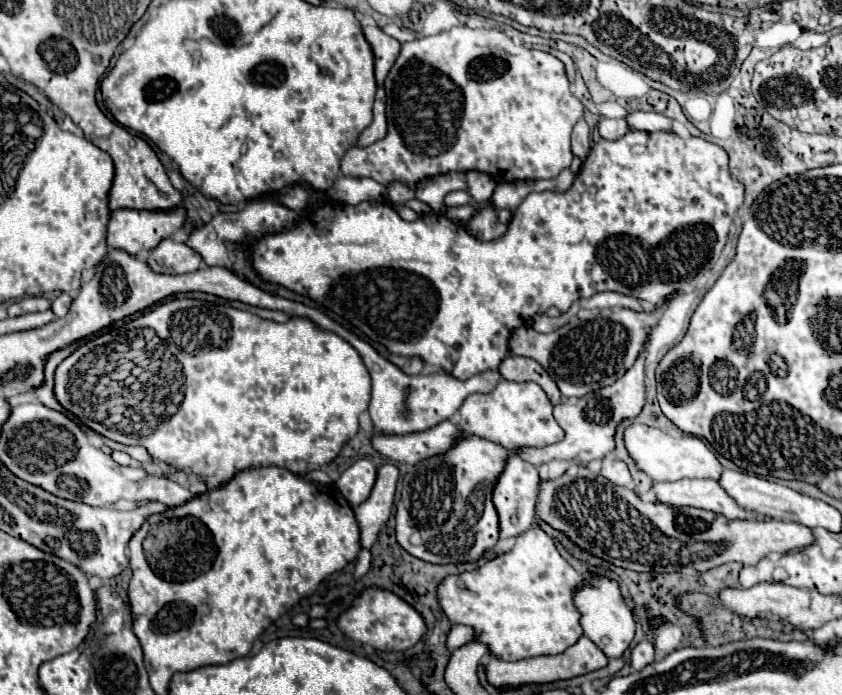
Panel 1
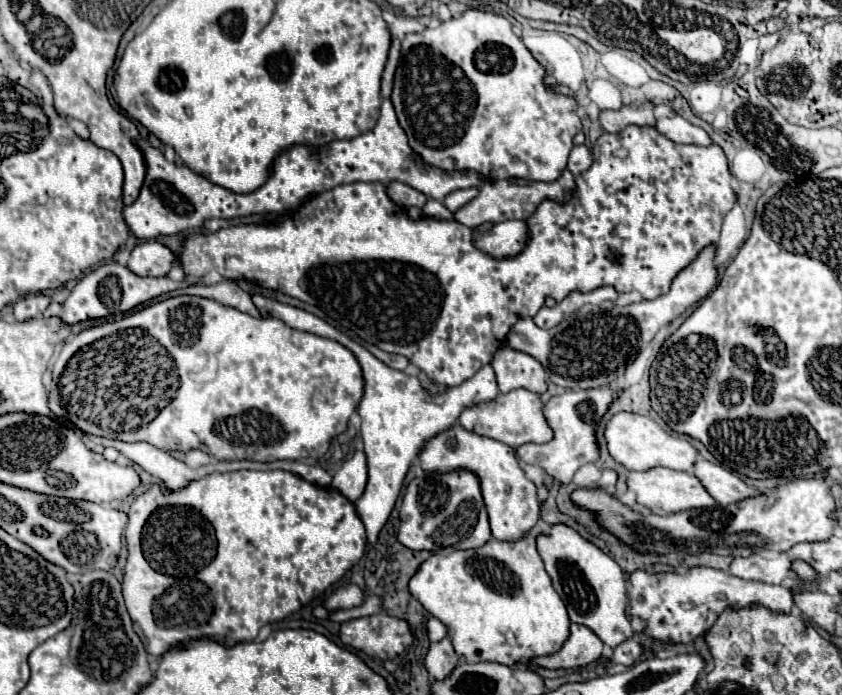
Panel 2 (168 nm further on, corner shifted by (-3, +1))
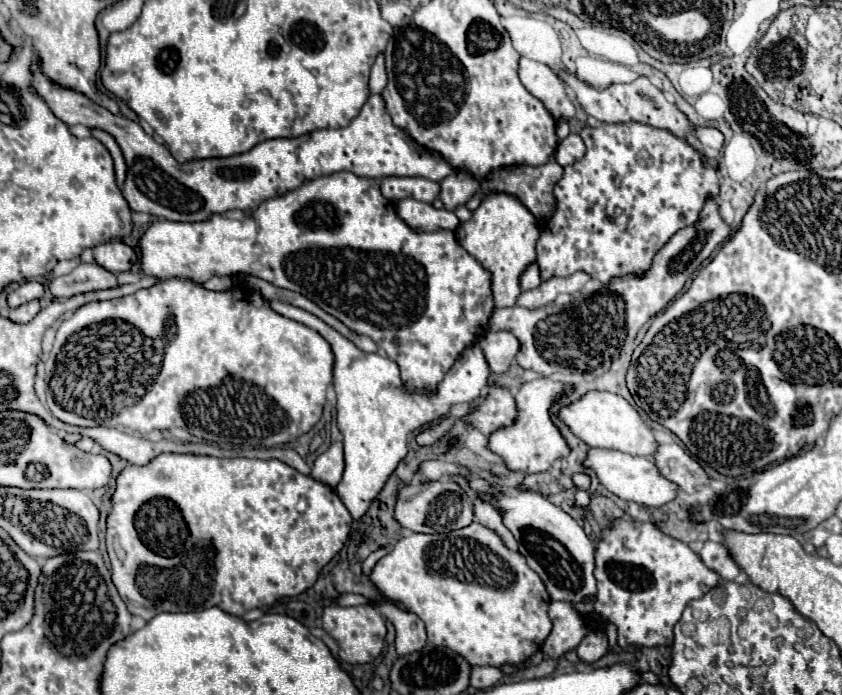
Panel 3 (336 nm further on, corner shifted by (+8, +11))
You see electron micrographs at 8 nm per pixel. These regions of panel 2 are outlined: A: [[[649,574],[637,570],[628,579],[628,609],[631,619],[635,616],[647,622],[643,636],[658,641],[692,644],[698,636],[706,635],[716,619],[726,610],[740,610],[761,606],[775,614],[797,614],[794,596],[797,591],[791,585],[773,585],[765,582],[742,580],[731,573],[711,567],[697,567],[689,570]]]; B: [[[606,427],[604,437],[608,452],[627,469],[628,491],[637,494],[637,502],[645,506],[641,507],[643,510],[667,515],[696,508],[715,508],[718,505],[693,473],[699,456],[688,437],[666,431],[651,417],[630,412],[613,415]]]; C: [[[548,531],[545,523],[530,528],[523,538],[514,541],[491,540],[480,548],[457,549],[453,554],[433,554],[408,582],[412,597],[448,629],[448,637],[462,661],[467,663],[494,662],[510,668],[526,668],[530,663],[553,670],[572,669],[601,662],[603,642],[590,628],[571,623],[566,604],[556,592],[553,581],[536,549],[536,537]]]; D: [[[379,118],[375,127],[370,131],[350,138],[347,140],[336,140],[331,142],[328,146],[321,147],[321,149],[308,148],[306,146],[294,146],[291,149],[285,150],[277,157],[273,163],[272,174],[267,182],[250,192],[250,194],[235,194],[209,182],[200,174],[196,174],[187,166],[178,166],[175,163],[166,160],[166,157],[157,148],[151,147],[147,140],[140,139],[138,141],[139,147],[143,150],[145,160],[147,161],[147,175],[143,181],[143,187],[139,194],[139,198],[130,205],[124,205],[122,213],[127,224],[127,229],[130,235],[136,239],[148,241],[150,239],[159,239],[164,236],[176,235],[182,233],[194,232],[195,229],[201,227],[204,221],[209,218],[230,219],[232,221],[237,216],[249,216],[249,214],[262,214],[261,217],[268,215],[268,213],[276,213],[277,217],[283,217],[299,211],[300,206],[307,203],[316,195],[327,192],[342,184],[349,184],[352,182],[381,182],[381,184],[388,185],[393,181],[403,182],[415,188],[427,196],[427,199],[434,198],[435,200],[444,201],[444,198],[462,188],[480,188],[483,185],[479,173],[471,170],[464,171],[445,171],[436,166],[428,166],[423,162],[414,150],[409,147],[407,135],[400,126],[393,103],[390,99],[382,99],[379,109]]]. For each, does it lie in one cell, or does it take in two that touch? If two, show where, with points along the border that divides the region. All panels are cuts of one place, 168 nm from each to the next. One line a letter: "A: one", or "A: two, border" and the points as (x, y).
A: one
B: two, border (628, 471), (664, 466), (692, 472)
C: two, border (571, 623), (569, 627), (570, 633), (557, 651), (547, 655), (536, 656), (530, 662)
D: one

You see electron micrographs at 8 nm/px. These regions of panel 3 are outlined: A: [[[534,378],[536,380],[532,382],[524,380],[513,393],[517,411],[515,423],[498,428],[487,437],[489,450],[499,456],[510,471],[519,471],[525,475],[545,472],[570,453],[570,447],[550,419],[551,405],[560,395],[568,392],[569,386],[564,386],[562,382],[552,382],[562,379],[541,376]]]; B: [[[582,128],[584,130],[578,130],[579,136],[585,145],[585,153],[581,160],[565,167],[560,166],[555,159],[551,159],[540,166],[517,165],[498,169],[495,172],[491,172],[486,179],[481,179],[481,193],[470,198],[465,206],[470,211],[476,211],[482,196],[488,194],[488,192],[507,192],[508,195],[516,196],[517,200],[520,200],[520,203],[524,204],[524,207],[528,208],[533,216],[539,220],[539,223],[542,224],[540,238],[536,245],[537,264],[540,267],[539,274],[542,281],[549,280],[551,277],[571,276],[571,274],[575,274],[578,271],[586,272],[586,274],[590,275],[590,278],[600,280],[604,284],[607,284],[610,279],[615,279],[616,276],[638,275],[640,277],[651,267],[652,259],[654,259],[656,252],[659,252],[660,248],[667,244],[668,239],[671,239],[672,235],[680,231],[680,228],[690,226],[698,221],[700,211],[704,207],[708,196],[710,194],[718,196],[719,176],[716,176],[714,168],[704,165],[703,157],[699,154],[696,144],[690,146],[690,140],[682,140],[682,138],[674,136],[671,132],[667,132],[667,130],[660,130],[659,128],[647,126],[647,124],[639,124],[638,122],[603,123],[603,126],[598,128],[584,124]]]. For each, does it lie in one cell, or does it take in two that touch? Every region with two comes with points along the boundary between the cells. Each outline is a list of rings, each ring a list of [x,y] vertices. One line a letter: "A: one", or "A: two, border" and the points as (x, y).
A: one
B: two, border (563, 167), (562, 177), (551, 190), (556, 201), (556, 207), (551, 216), (542, 224)

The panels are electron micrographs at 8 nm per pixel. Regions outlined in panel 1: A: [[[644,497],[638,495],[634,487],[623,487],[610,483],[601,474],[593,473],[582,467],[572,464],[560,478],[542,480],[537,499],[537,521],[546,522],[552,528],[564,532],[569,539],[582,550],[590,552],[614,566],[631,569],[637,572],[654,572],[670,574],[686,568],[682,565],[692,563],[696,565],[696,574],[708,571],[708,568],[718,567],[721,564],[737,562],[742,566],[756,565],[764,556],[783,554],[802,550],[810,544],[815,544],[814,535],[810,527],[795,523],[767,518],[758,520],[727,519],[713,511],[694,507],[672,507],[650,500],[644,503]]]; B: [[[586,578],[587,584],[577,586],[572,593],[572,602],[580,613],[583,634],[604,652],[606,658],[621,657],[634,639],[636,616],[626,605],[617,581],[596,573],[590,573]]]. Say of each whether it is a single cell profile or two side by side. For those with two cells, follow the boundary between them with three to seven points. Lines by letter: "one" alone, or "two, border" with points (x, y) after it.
A: one
B: one

